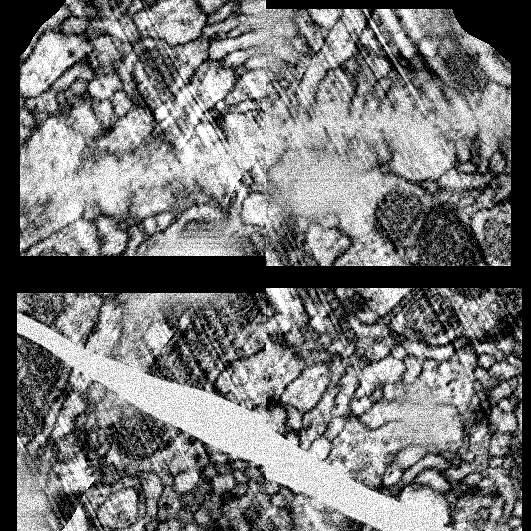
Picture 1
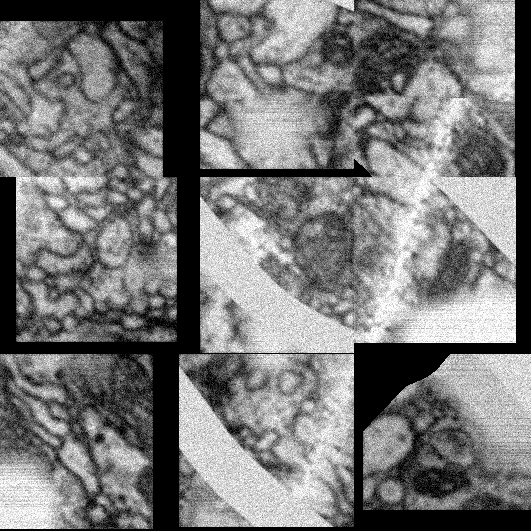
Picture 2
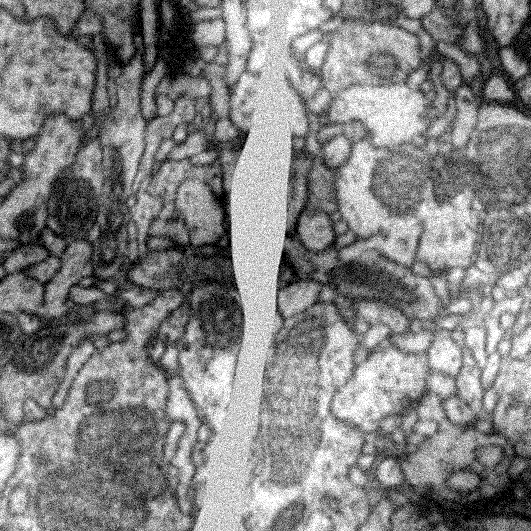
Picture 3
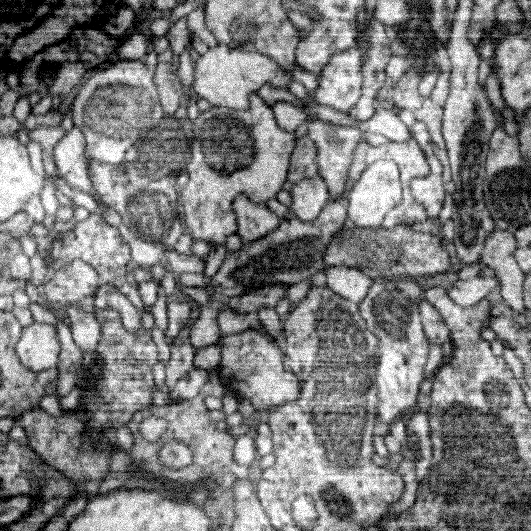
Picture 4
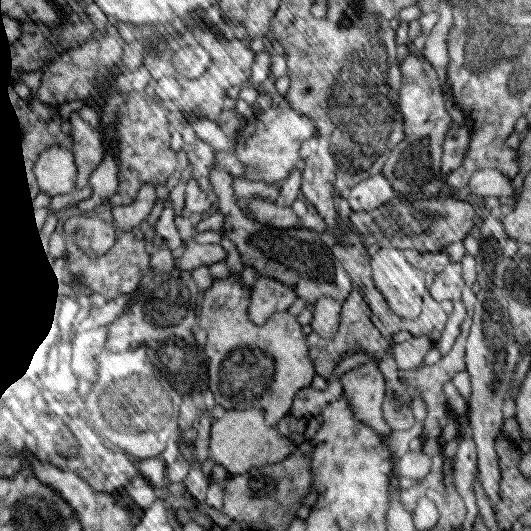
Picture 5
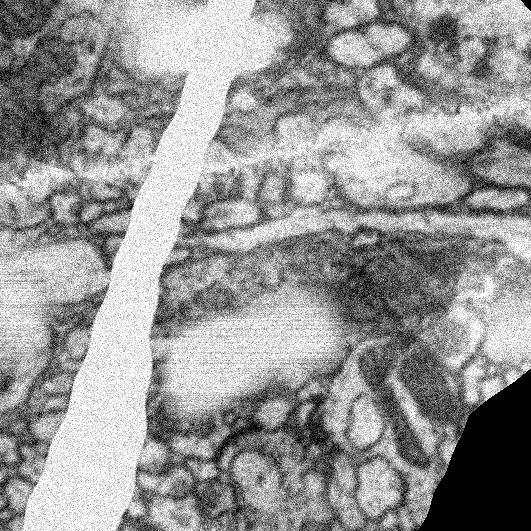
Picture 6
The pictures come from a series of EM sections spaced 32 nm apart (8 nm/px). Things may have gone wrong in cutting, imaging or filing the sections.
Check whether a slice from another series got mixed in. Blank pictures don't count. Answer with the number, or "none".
6

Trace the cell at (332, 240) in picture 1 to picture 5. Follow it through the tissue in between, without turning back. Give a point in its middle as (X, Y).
(268, 296)

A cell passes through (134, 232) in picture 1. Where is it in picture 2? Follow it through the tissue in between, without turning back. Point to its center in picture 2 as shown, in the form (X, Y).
(102, 498)

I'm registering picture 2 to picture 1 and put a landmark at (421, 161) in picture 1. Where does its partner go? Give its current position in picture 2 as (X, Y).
(294, 9)

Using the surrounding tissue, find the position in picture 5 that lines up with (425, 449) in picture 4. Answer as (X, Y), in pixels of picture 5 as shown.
(447, 26)

